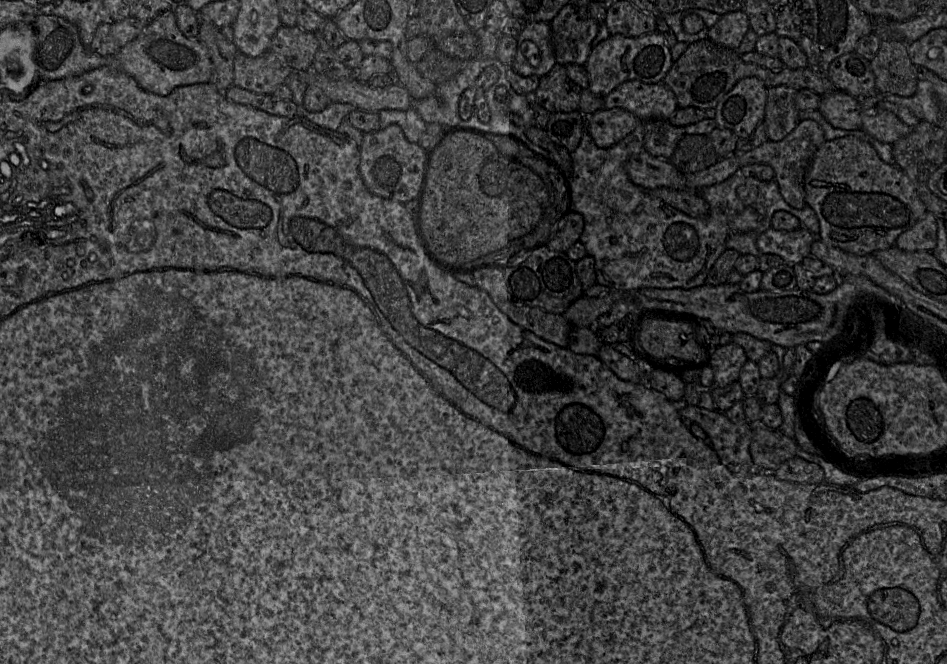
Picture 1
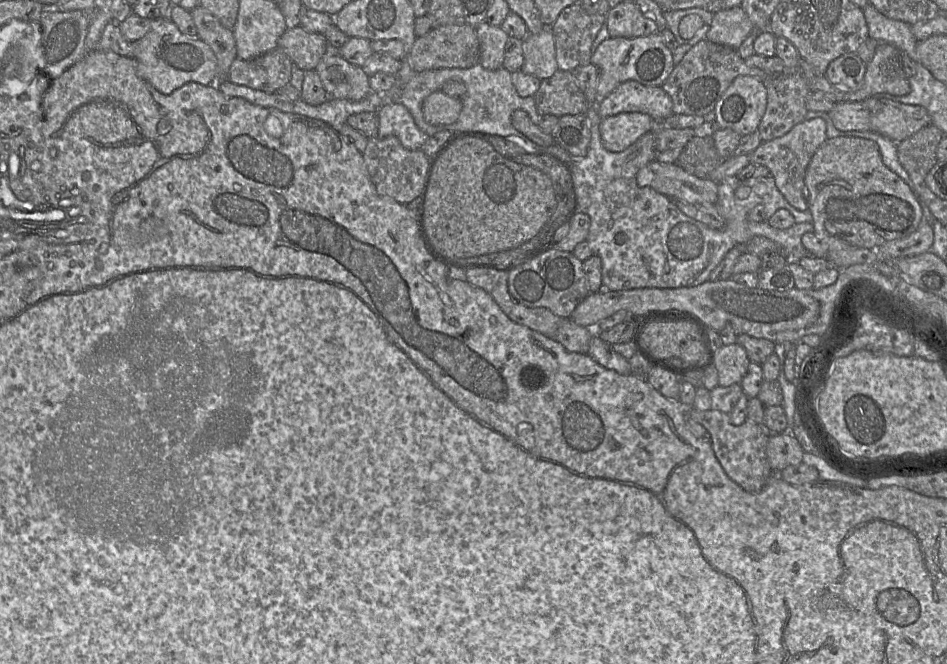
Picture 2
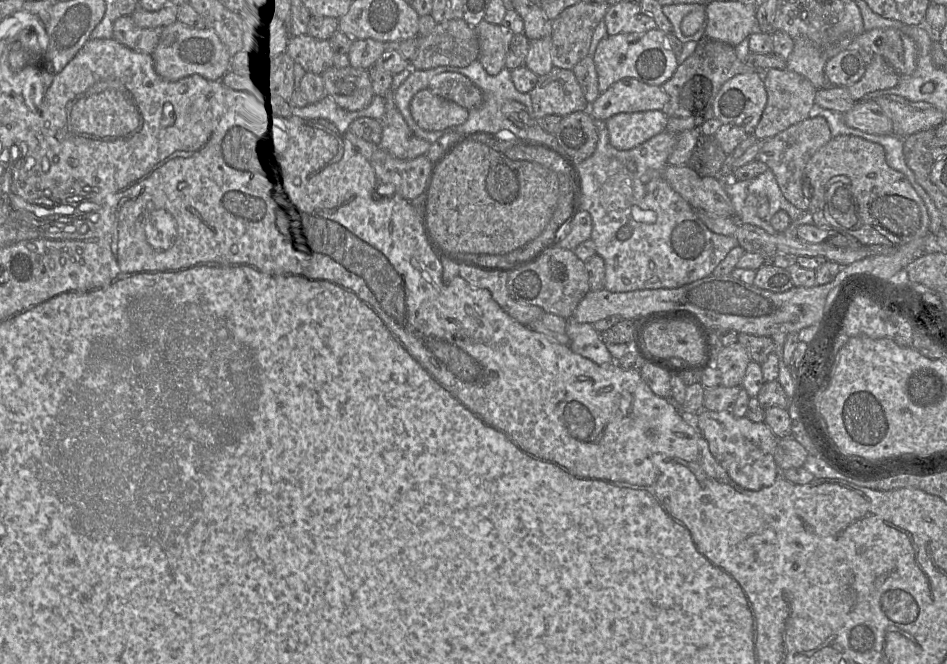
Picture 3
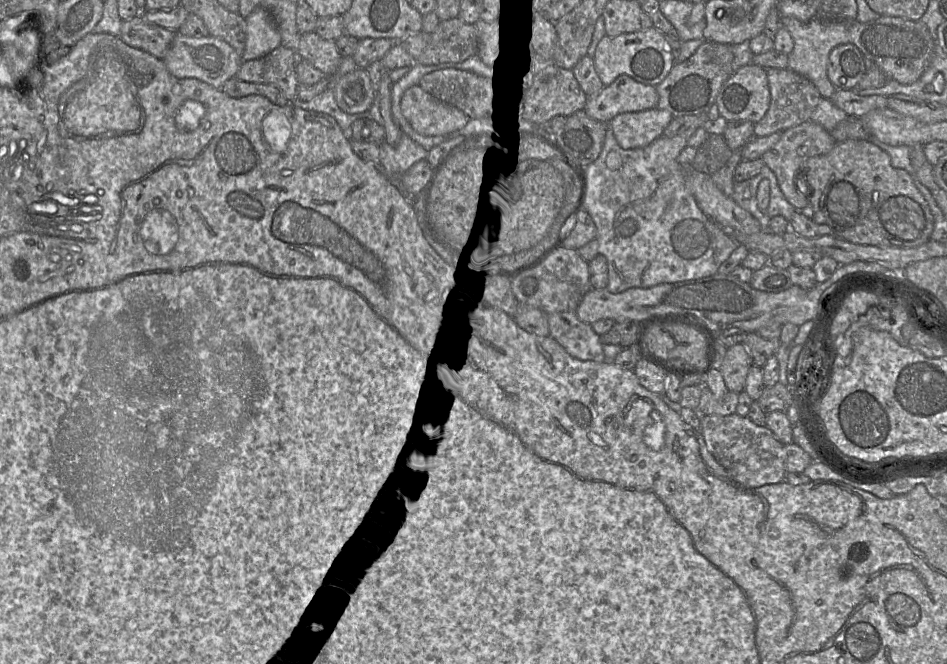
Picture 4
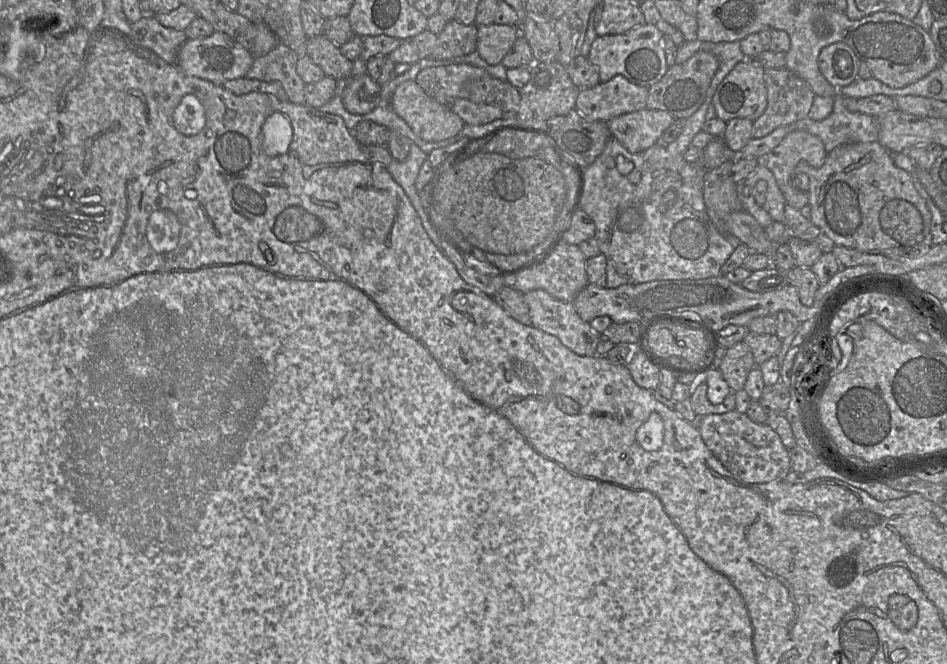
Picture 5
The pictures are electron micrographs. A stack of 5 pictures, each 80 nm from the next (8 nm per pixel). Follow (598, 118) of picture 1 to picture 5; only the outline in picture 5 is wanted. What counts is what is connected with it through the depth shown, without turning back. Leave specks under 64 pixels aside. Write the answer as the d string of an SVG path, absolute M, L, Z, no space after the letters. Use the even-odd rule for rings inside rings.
M645 107L619 115L607 121L607 126L629 152L638 153L654 145L674 120L666 111Z

